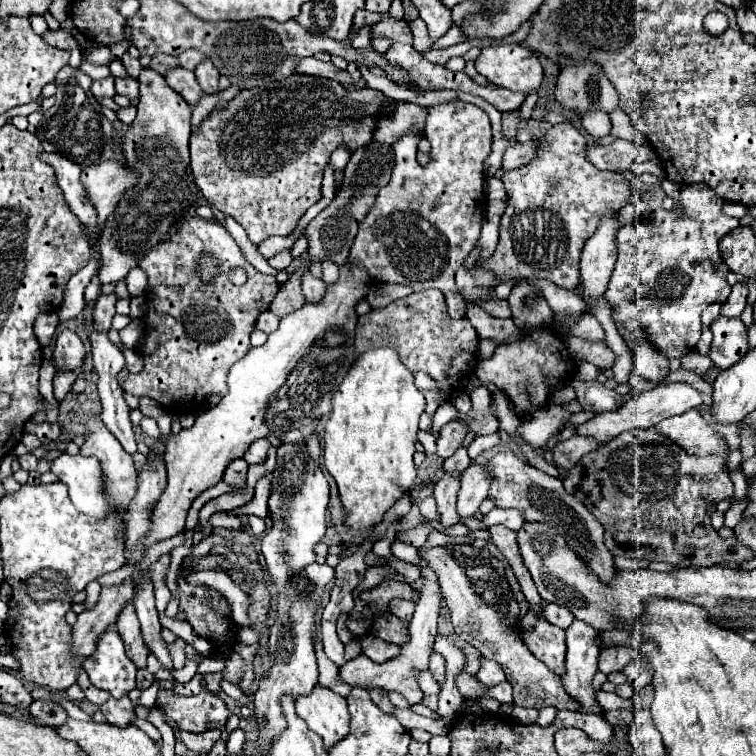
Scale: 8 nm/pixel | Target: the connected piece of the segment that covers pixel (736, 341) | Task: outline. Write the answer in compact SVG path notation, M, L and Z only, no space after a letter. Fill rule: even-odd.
M718 317L712 325L712 345L708 357L714 361L716 367L726 369L738 363L742 355L748 351L748 341L746 341L746 327L742 319L728 319L728 317Z

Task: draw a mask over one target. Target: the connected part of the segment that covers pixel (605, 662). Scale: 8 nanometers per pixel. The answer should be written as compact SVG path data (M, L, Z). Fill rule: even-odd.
M622 645L622 647L606 647L600 651L600 661L598 667L604 673L612 673L612 671L624 671L624 667L632 661L632 657L636 655L634 649Z

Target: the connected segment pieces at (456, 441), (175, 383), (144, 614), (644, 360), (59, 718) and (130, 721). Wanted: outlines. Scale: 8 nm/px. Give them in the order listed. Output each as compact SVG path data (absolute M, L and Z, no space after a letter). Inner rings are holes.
M452 419L448 421L442 429L440 429L437 437L437 455L442 459L448 459L454 455L454 451L462 446L468 433L468 427L464 427L464 423L460 419Z
M200 217L188 219L178 233L174 233L166 243L158 243L158 247L152 247L150 253L142 257L142 263L138 267L144 269L148 275L148 315L146 315L146 343L136 345L136 351L144 359L144 369L136 375L130 375L124 383L126 393L132 393L136 397L152 397L162 407L170 409L180 403L198 403L204 397L216 393L226 395L226 375L230 367L250 351L250 333L254 331L256 317L264 307L270 307L272 299L276 297L280 285L276 277L262 275L252 265L246 263L246 257L242 255L236 241L230 237L230 233L224 229L218 221L208 221ZM202 253L212 253L218 263L222 263L222 275L214 279L212 283L204 283L198 279L196 263ZM234 267L244 267L248 273L248 281L242 287L236 287L228 279L228 271Z
M148 573L140 579L140 583L136 587L134 607L136 607L136 615L138 615L138 621L140 621L142 639L144 639L146 647L156 655L156 659L160 661L160 665L164 669L174 671L168 645L164 643L164 639L160 635L162 625L158 621L158 613L156 613L156 607L154 607L154 589L152 589Z
M648 341L634 345L632 349L634 349L634 369L646 381L658 383L668 375L668 371L670 371L668 359L660 351L656 351Z
M34 701L28 707L28 715L34 717L36 725L52 727L52 729L66 723L66 719L68 719L68 713L60 705L52 703L52 701Z
M110 697L104 705L100 705L100 711L110 725L128 727L128 725L134 725L136 721L136 713L134 713L134 705L130 697L124 697L124 699Z

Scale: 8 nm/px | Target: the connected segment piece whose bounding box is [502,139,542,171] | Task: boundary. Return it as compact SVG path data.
M536 139L536 141L528 141L528 143L516 143L516 145L512 145L512 147L508 147L506 149L506 153L504 153L504 171L510 171L510 169L518 169L518 167L522 167L522 165L526 165L528 161L532 161L534 159L534 155L536 155L536 151L540 149L540 139Z

